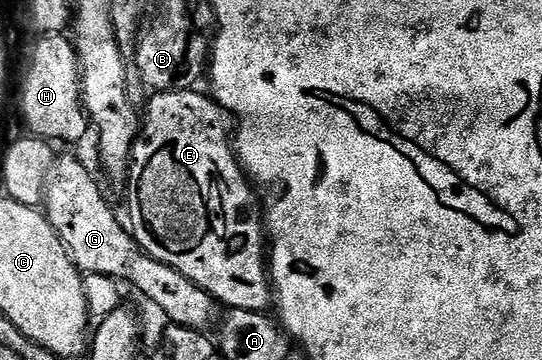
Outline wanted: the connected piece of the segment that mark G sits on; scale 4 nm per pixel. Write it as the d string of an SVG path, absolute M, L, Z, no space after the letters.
M59 158L52 175L52 182L44 195L44 214L61 237L79 272L108 275L115 281L127 279L148 302L155 303L175 327L205 332L210 329L206 327L215 326L220 315L219 304L207 291L188 281L188 277L156 261L139 247L123 220L121 223L114 216L113 209L102 200L97 181L90 176L89 169L80 160Z

